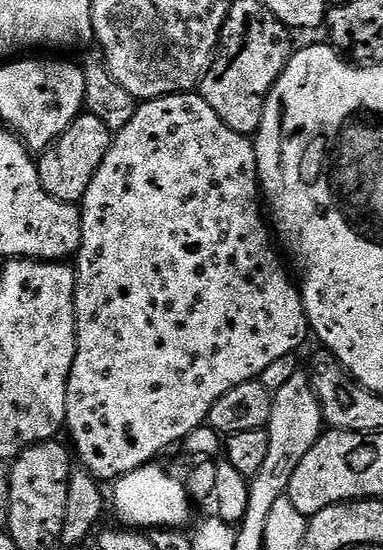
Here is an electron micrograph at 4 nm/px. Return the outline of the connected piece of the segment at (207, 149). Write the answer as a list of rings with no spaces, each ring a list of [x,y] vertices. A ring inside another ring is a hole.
[[[201,93],[169,94],[141,103],[132,120],[113,135],[108,156],[104,156],[104,164],[100,164],[96,176],[92,176],[92,184],[88,184],[80,209],[82,243],[76,255],[78,283],[74,293],[74,307],[78,313],[78,351],[68,380],[64,430],[67,435],[70,433],[69,445],[77,461],[78,458],[82,461],[79,462],[81,469],[87,470],[99,482],[110,484],[136,468],[151,465],[157,459],[154,457],[164,453],[169,446],[177,442],[179,445],[209,419],[212,404],[216,404],[224,392],[232,392],[236,384],[261,379],[268,364],[280,360],[280,356],[301,351],[311,328],[302,303],[302,291],[295,283],[294,286],[290,283],[290,274],[282,267],[283,255],[274,251],[272,230],[264,217],[264,202],[260,197],[254,143],[247,135],[232,132],[232,128],[212,112]]]

